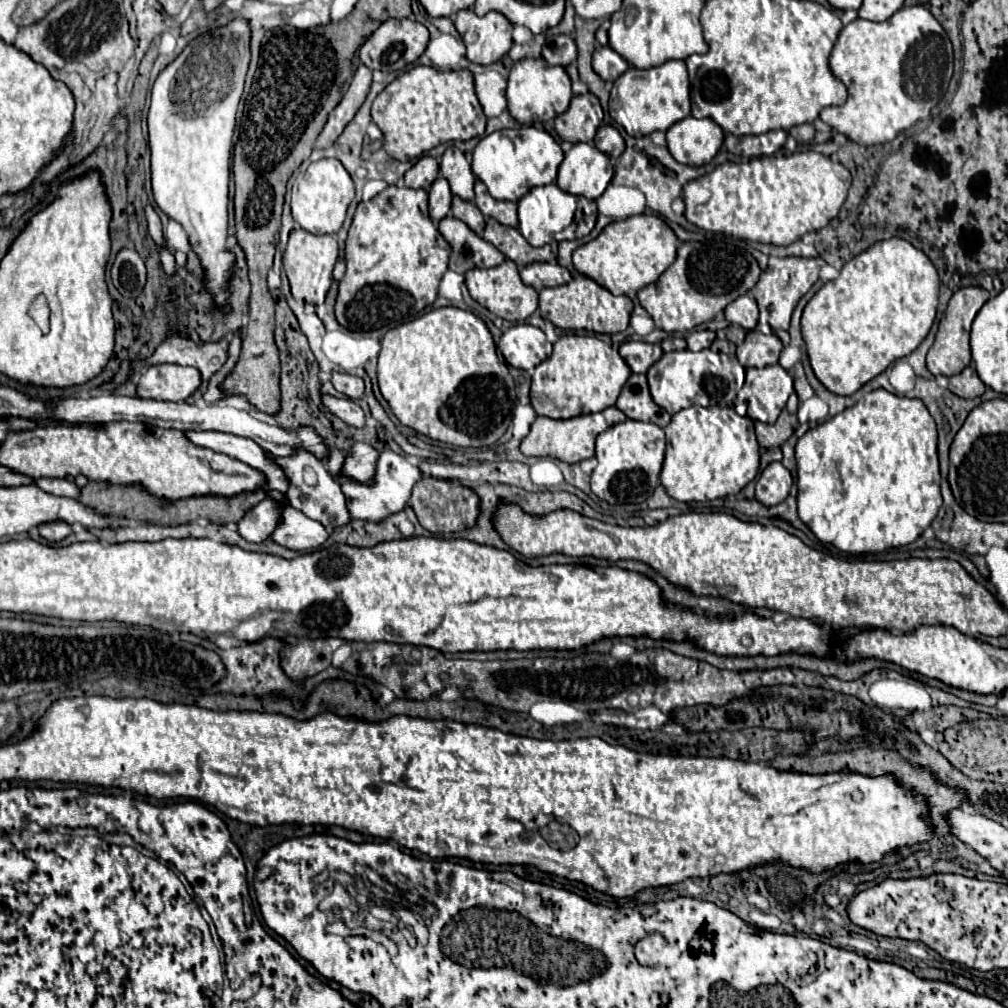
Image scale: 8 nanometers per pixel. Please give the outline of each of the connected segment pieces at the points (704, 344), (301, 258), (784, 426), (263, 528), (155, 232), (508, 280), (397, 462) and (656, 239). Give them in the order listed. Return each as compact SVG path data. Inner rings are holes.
M701 329L701 331L691 331L685 339L687 339L687 347L691 351L701 351L701 349L707 349L713 343L715 333L709 331L709 329Z
M293 229L289 235L289 243L283 251L283 269L289 277L291 295L297 301L305 301L311 305L323 303L331 283L333 283L333 265L337 261L337 239L335 235L313 235L305 229Z
M783 409L783 413L779 415L779 419L773 425L755 421L755 433L757 433L757 441L761 447L781 447L791 435L793 435L793 427L789 423L789 413L787 409Z
M263 499L237 523L237 531L245 541L261 543L271 537L271 531L275 531L275 523L279 523L281 513L283 511L271 499Z
M147 205L145 208L145 214L147 217L148 223L148 231L151 235L152 239L155 241L157 247L165 247L171 251L171 253L175 253L175 249L167 245L162 232L162 223L160 221L159 216L157 213L152 210L153 207L151 205Z
M505 259L501 265L491 269L469 269L465 273L465 285L469 289L469 295L479 305L483 305L485 309L489 309L493 315L501 319L521 323L537 309L537 291L521 281L517 265L511 259Z
M331 449L329 455L323 459L323 463L329 469L329 473L333 475L333 479L341 485L341 491L347 499L347 509L349 509L353 519L371 519L371 521L379 523L379 519L385 519L387 515L401 511L411 497L413 485L421 477L421 471L417 469L417 463L413 459L399 455L395 451L381 451L379 457L377 457L377 467L375 467L375 475L373 475L371 483L363 483L363 481L347 477L343 473L345 457L347 457L347 451Z
M635 215L611 221L595 239L573 251L573 265L579 273L595 279L613 295L639 291L659 279L659 275L675 261L679 247L677 235L657 215Z

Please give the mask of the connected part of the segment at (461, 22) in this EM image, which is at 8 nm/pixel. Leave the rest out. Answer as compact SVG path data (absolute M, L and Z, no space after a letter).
M463 9L455 15L455 29L467 47L467 59L479 65L499 61L513 45L513 25L499 11L477 17L471 9Z

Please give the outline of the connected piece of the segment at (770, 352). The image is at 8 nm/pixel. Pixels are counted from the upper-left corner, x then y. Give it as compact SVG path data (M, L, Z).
M749 333L745 341L737 347L737 359L739 363L749 369L749 367L767 367L775 365L779 359L783 345L777 335L763 335L763 333Z

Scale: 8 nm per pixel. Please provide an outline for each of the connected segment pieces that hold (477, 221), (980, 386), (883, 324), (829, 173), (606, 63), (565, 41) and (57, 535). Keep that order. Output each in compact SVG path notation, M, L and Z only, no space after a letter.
M455 195L453 203L451 203L451 213L453 213L453 217L461 219L463 223L467 223L469 229L475 231L477 235L483 233L483 229L485 229L485 217L481 215L481 211L471 201L463 201L463 199L459 199Z
M965 367L959 375L949 377L949 391L963 397L963 399L975 399L981 397L985 391L985 383L977 377L975 367Z
M899 237L877 241L845 263L839 277L827 281L803 309L801 329L817 379L835 395L853 395L867 381L883 373L893 361L907 357L921 345L935 321L937 303L939 276L929 257Z
M815 151L759 157L747 163L727 161L723 165L717 165L711 173L693 179L683 187L685 217L687 221L695 223L705 231L725 233L737 239L757 243L791 245L797 239L801 239L807 231L823 229L839 213L849 187L851 187L851 173L841 163L835 163L829 157Z
M597 47L593 53L593 71L603 81L615 81L629 69L629 63L611 47Z
M551 35L543 45L543 59L549 65L567 67L577 59L577 45L569 35Z
M53 521L53 523L41 523L39 527L41 537L45 537L47 541L61 541L71 533L71 525L63 523L63 521Z

